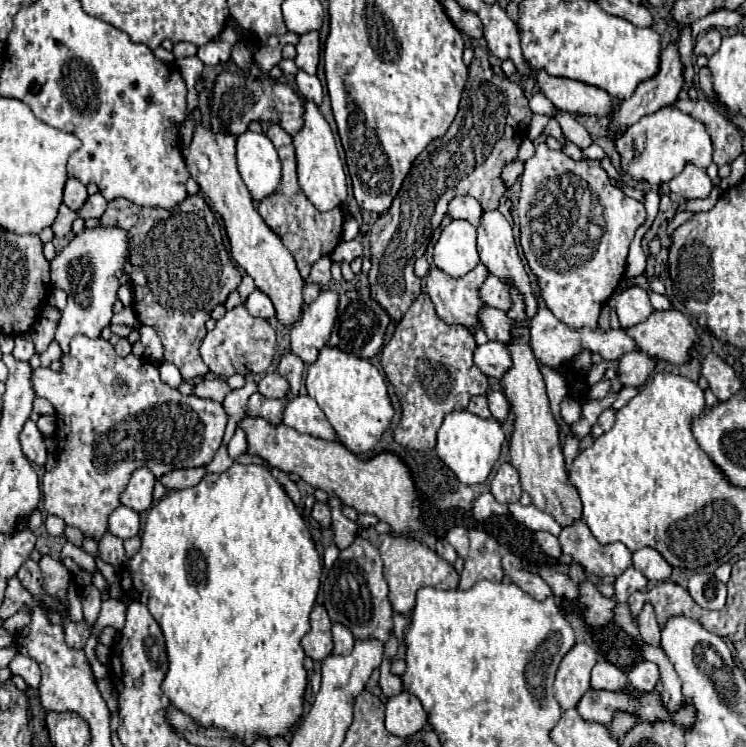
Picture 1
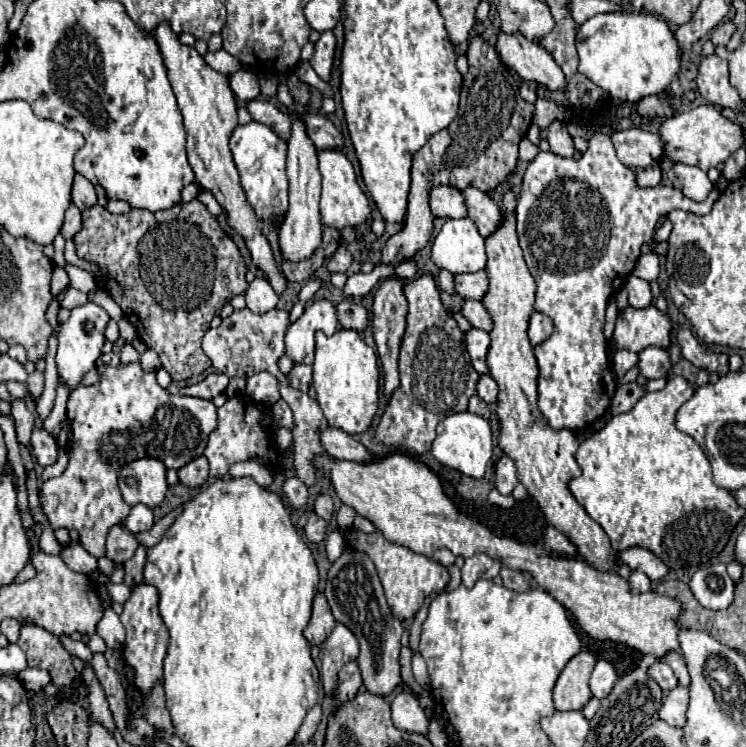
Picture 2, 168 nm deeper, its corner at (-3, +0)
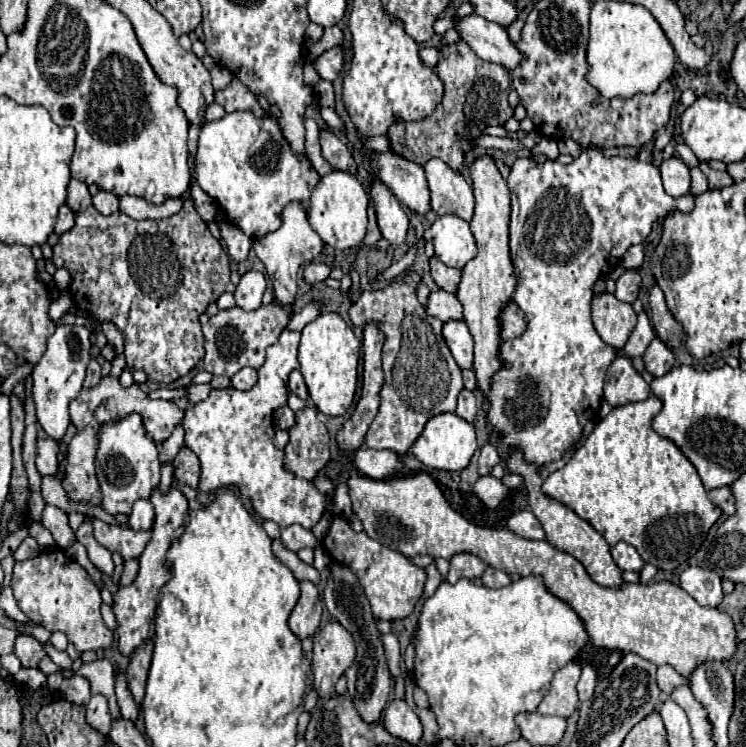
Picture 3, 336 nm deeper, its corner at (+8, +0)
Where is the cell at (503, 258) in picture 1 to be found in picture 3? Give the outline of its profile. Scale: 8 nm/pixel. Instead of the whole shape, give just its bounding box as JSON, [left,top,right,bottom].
[423,158,475,222]

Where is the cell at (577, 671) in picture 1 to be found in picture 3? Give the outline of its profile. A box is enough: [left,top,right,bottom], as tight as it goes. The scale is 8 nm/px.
[537,662,581,718]

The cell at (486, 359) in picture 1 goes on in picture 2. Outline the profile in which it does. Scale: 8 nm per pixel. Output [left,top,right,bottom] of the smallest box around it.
[466,328,488,374]

